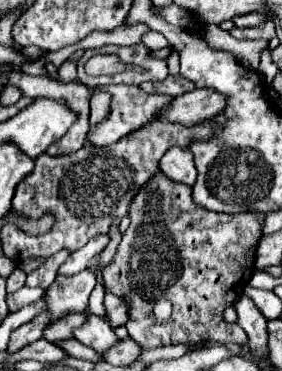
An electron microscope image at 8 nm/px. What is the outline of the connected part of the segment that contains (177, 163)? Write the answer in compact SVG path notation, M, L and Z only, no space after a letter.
M170 148L160 160L160 170L164 176L168 176L174 182L182 182L188 186L196 182L196 168L190 150Z

